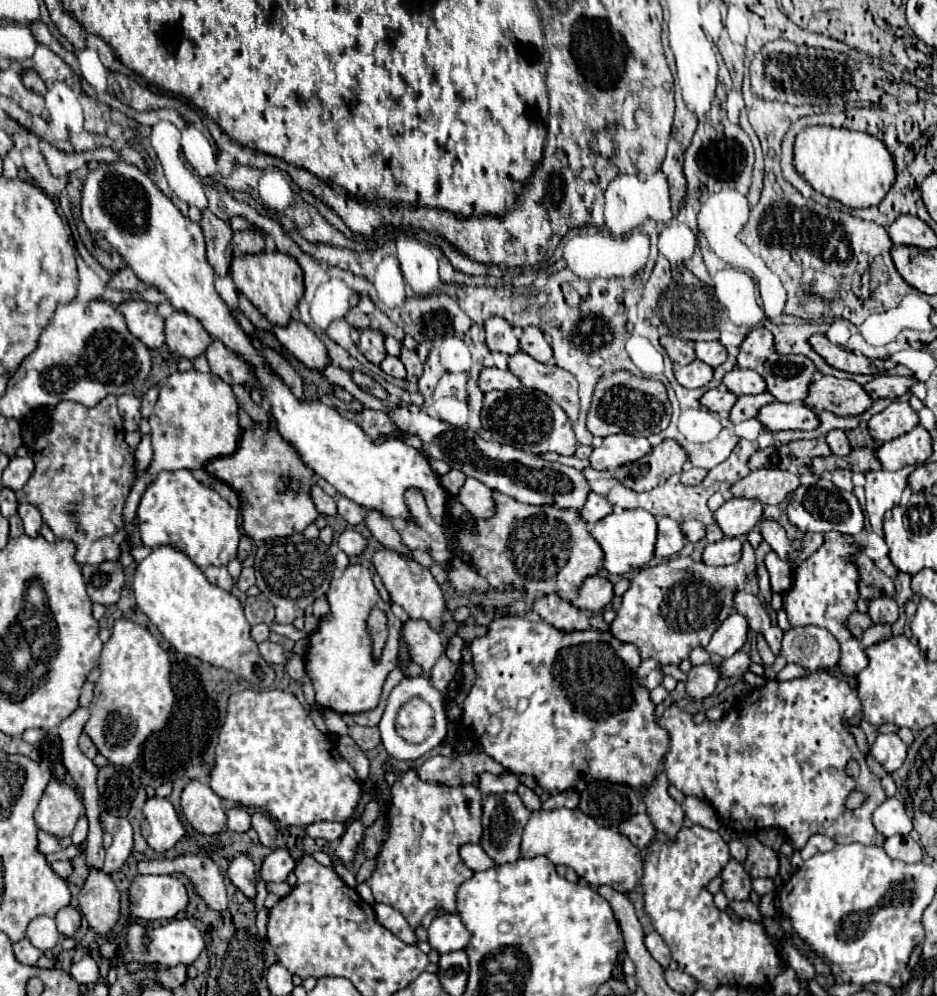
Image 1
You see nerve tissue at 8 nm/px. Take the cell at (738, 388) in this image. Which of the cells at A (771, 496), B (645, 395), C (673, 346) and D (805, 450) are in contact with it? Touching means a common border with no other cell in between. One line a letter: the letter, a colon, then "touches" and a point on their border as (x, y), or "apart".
A: apart
B: apart
C: apart
D: apart

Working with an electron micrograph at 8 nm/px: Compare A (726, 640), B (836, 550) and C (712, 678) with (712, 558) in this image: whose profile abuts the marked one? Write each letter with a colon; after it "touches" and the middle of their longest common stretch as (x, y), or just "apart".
A: apart
B: apart
C: apart

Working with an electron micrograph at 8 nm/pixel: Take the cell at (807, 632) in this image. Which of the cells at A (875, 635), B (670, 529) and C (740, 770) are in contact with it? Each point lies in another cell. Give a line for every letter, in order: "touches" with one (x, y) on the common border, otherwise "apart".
A: apart
B: apart
C: touches (822, 668)

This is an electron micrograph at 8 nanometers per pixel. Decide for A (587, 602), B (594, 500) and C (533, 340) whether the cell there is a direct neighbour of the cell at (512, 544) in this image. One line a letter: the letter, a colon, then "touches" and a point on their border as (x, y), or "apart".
A: touches (581, 584)
B: touches (582, 518)
C: apart

